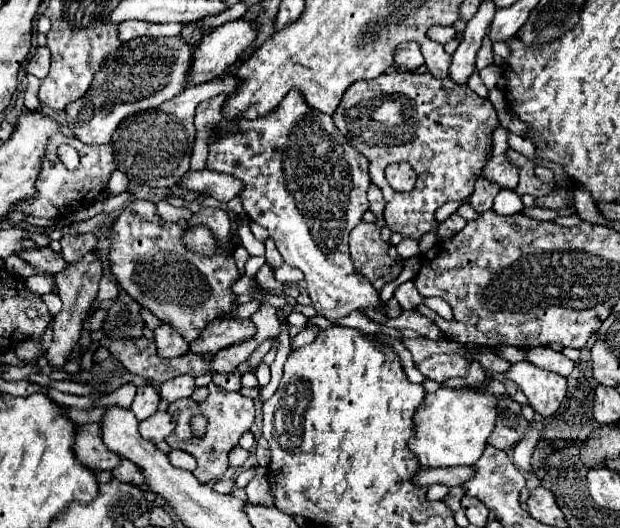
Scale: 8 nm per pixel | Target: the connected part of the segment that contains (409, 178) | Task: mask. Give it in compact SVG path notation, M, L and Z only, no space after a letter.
M401 162L388 165L385 177L394 190L409 192L415 186L417 174L408 163Z

